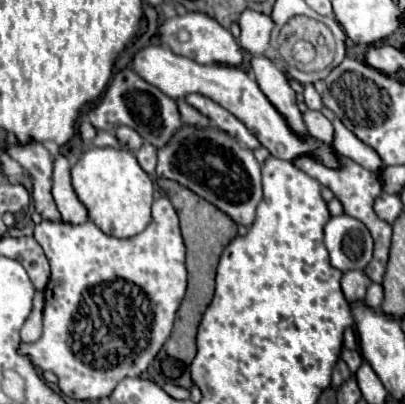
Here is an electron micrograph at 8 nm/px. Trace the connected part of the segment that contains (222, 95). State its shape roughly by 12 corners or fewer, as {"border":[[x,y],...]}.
{"border":[[145,46],[131,68],[173,100],[221,104],[275,158],[313,154],[329,144],[299,138],[257,82],[235,66],[203,66]]}

